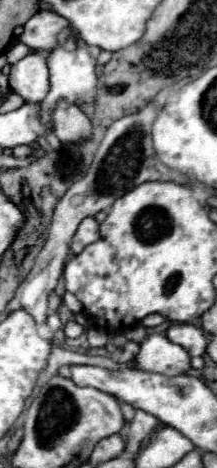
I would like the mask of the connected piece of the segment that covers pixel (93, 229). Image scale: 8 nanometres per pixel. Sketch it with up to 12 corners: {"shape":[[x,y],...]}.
{"shape":[[93,217],[83,219],[71,251],[79,255],[99,237],[99,225]]}

